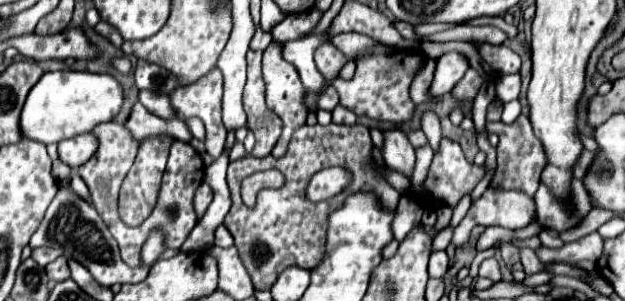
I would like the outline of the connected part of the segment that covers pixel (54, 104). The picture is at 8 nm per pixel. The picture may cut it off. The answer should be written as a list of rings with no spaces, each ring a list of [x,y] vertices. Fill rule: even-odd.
[[[48,71],[30,89],[20,115],[20,133],[44,145],[60,143],[82,133],[90,133],[98,123],[112,121],[122,107],[122,87],[112,75],[84,71]]]

